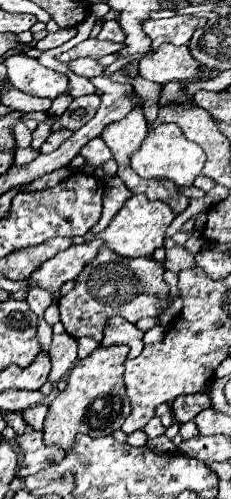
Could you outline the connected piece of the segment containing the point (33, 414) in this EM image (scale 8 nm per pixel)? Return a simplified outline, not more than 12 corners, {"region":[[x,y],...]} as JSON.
{"region":[[34,405],[22,411],[22,417],[36,431],[42,431],[48,415],[46,405]]}

